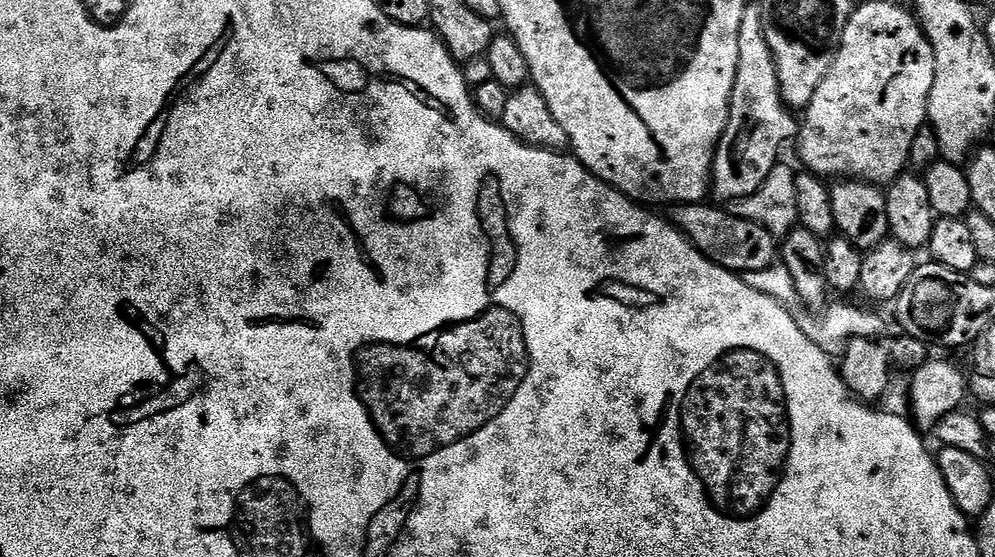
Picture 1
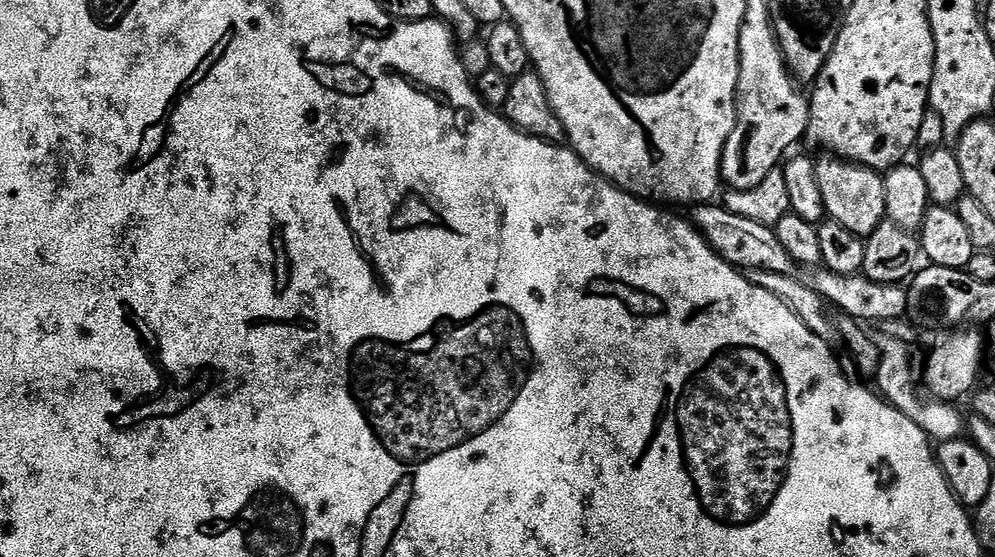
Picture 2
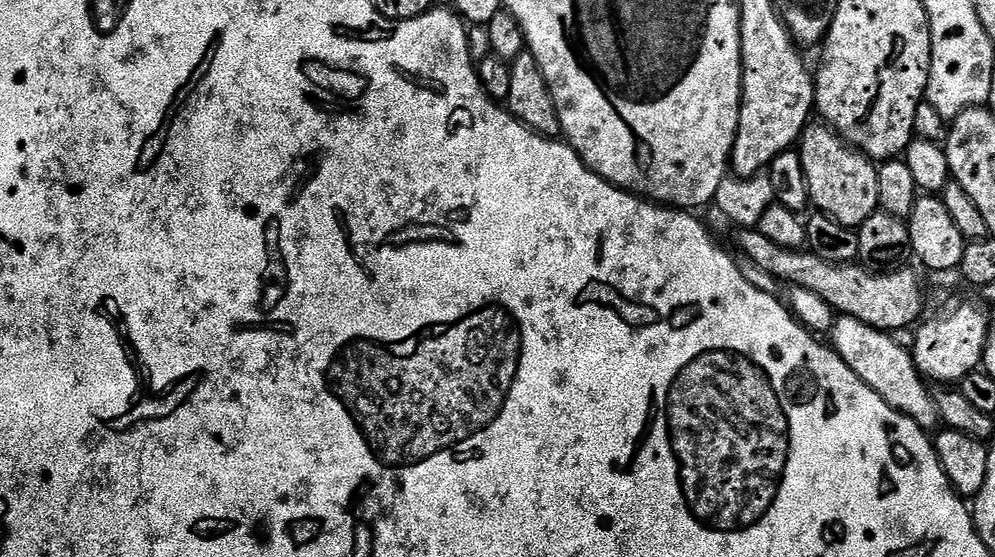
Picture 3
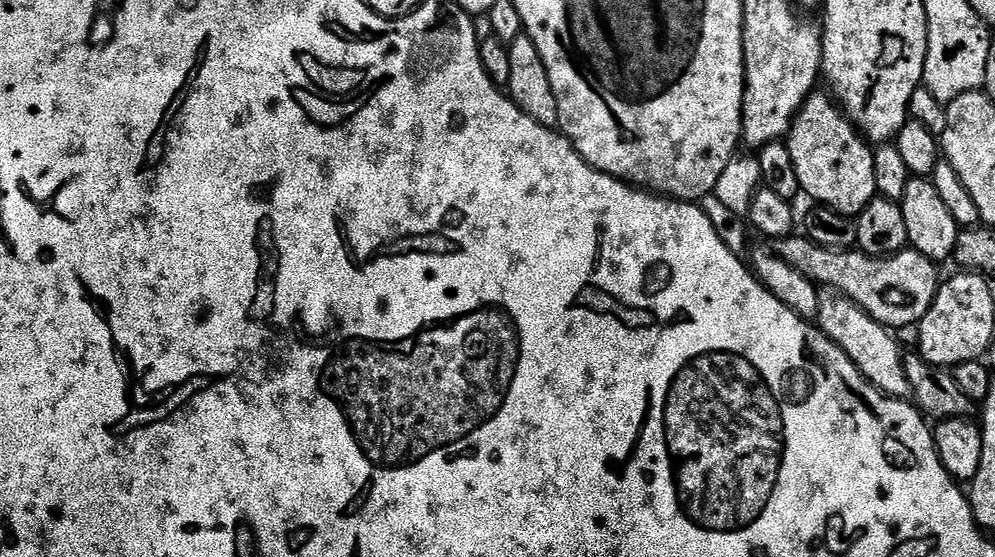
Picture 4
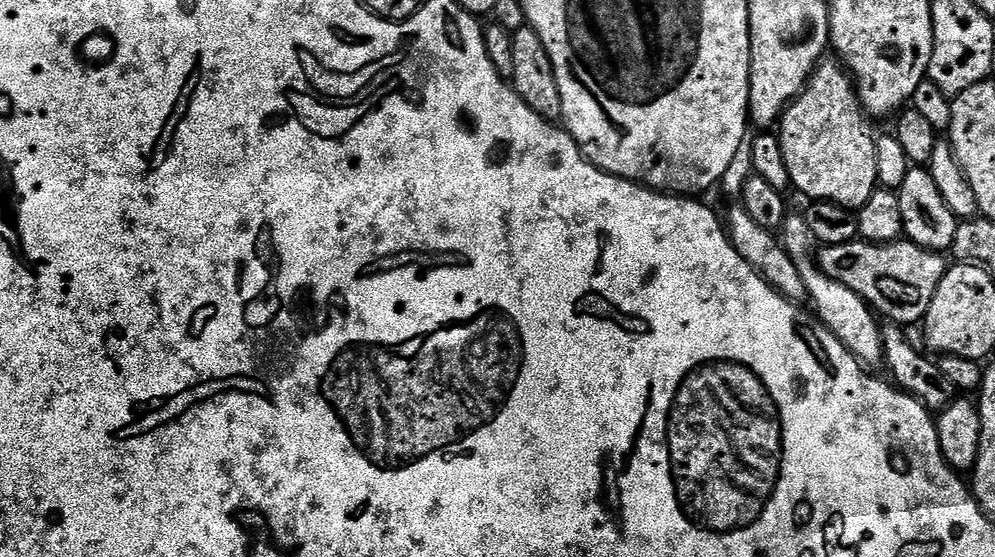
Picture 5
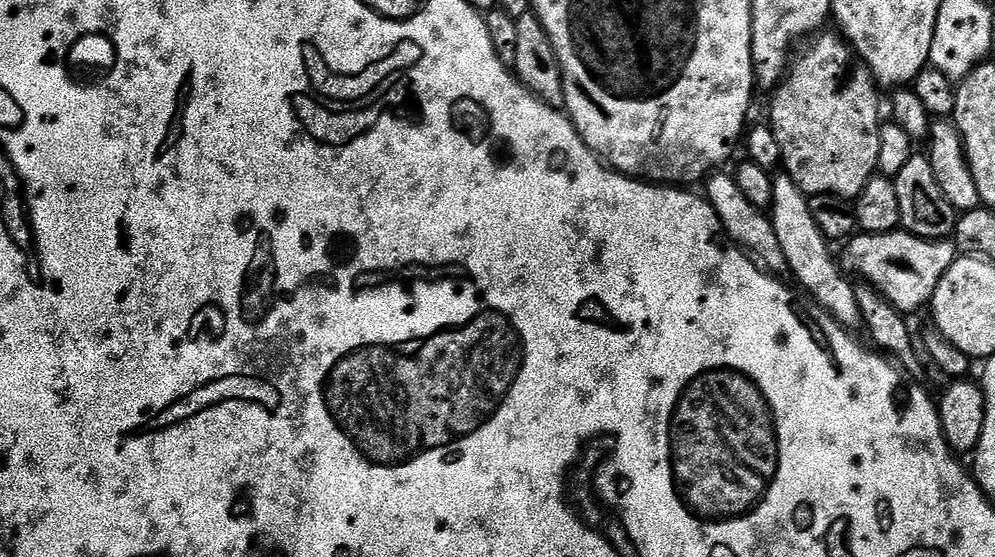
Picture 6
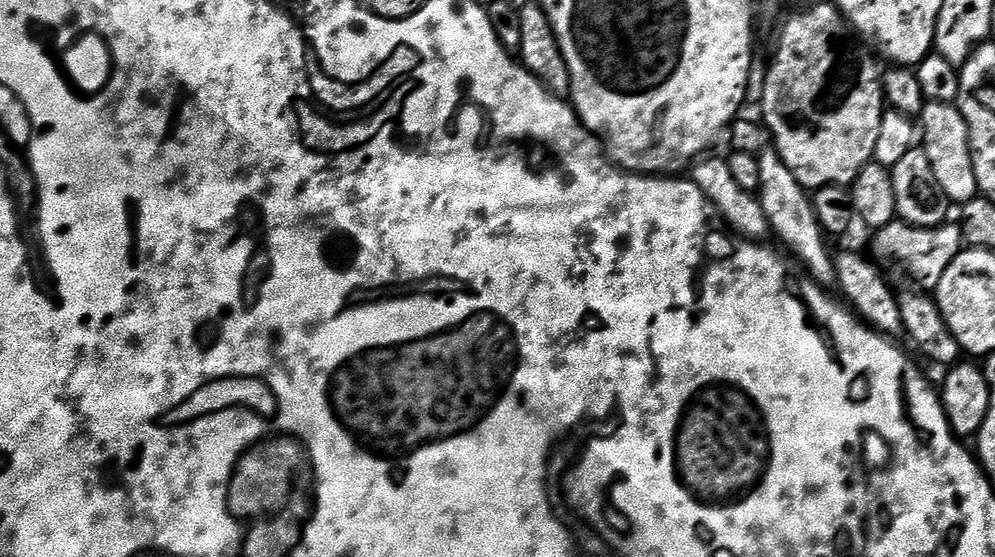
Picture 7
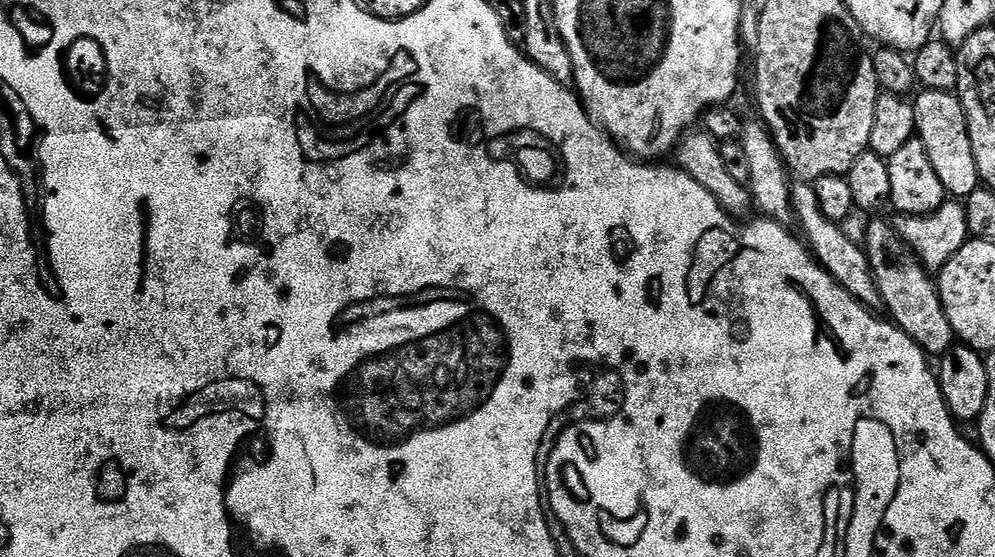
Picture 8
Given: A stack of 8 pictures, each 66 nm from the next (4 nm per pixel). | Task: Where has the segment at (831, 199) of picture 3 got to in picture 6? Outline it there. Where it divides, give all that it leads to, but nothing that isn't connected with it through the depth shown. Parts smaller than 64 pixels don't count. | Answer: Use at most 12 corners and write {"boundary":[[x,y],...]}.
{"boundary":[[819,36],[770,126],[803,193],[855,198],[878,172],[878,85]]}

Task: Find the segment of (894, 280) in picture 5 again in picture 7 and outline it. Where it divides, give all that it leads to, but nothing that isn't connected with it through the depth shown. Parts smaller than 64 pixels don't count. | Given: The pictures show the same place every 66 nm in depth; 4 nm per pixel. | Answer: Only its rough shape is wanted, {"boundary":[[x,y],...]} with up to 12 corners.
{"boundary":[[956,222],[875,229],[871,255],[897,260],[924,290],[965,247]]}

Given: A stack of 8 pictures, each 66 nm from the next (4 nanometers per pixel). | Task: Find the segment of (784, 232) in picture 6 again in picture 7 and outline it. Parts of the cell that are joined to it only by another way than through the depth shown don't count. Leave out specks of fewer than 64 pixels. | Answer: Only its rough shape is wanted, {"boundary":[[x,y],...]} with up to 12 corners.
{"boundary":[[775,149],[759,153],[771,233],[820,287],[836,264],[811,197]]}

